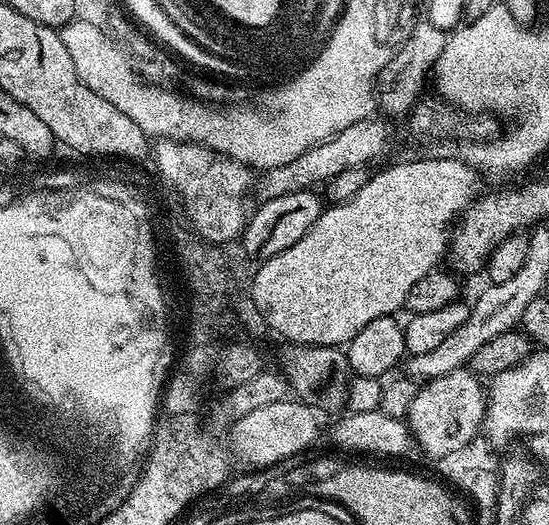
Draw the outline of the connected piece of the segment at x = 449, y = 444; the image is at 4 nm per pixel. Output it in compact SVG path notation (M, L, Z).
M461 369L458 371L455 371L454 373L446 373L446 377L438 377L437 379L430 379L427 380L417 390L416 396L414 397L414 401L410 405L410 409L408 410L407 416L406 416L406 424L408 427L408 430L412 433L412 438L414 440L415 446L417 448L421 447L422 450L425 451L426 454L429 455L432 459L444 459L447 457L447 455L456 455L459 453L460 450L463 449L463 447L468 447L471 445L472 442L476 439L476 434L481 434L483 425L484 425L484 416L486 414L486 387L483 382L479 378L477 378L476 375L472 373L472 371L468 369Z

